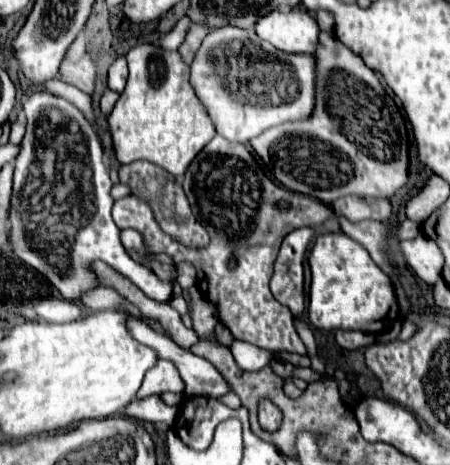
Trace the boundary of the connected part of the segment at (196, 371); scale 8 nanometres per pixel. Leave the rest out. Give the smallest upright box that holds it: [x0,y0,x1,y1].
[127,315,231,397]

